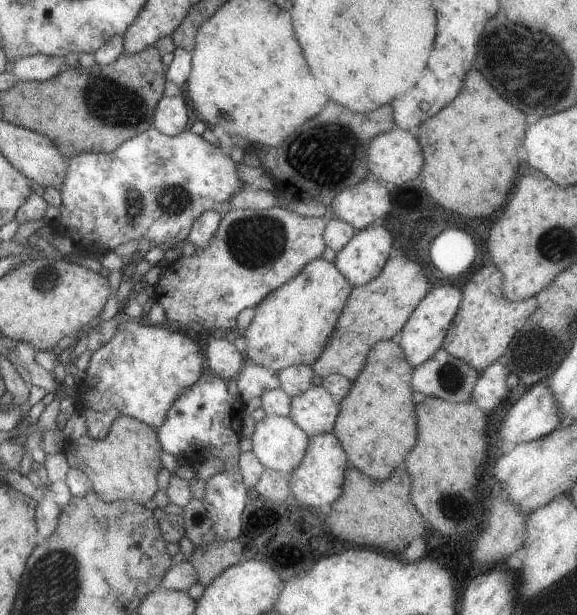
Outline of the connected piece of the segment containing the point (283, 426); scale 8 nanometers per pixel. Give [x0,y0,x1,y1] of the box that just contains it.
[251,415,309,475]

